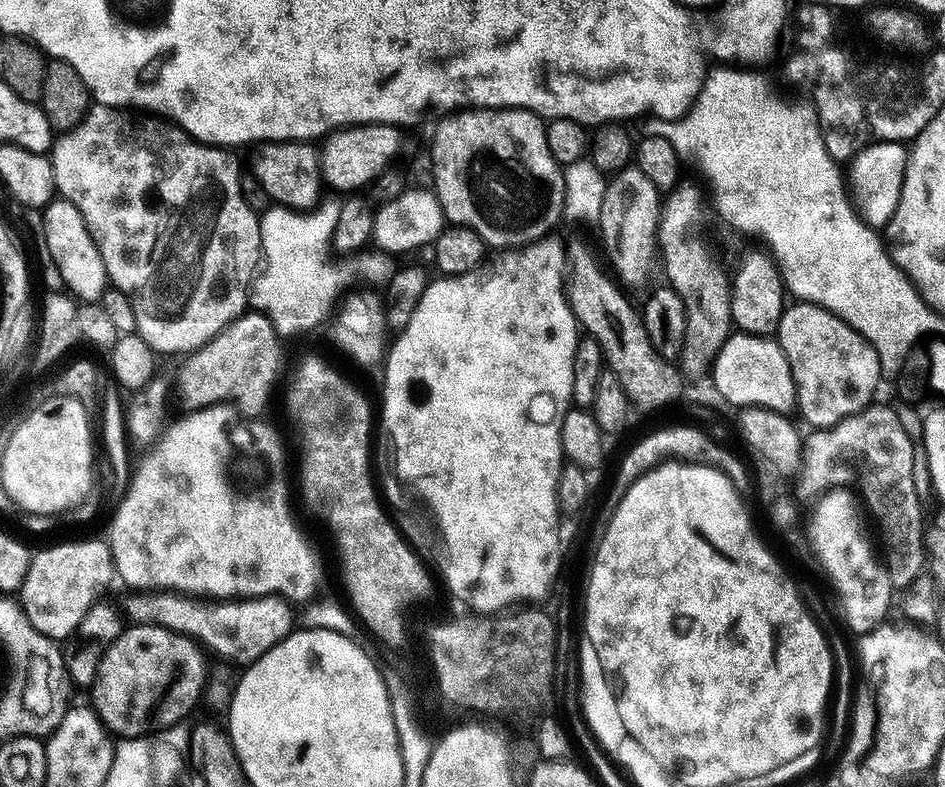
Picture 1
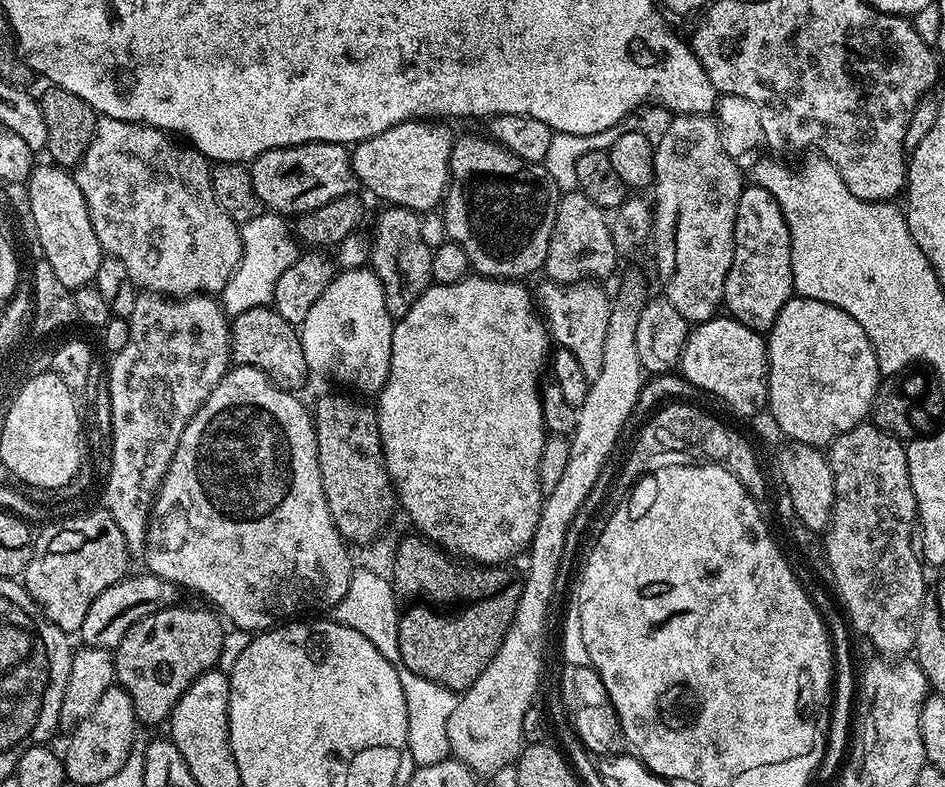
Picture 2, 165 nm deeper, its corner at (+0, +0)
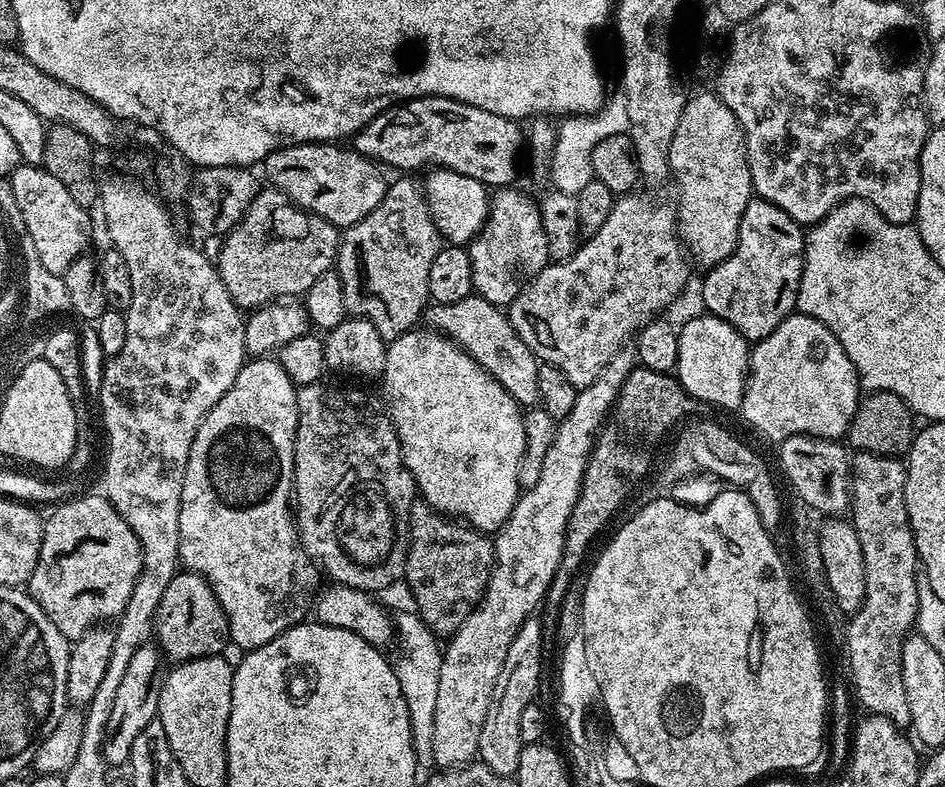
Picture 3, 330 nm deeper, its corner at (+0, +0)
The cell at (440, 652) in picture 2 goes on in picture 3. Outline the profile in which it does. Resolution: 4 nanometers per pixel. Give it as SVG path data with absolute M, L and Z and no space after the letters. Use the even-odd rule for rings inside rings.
M422 498L412 501L412 508L422 508L424 518L420 526L416 520L408 520L408 534L414 534L414 546L408 546L408 557L404 567L403 579L408 580L408 588L416 599L415 611L428 623L437 637L448 638L459 630L462 622L478 605L488 589L488 579L492 576L492 566L496 555L496 546L491 535L485 534L456 518L449 518L443 512L431 508Z

